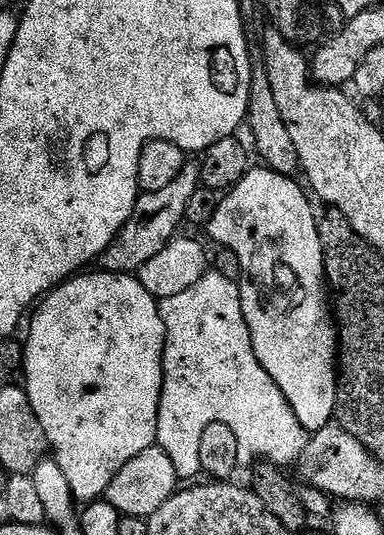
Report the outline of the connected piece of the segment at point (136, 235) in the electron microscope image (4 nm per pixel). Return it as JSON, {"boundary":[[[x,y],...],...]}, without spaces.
{"boundary":[[[186,161],[183,173],[158,191],[141,193],[137,196],[137,203],[133,206],[133,218],[125,222],[121,234],[106,249],[99,260],[100,270],[110,271],[116,275],[131,275],[138,273],[151,257],[156,257],[171,240],[179,235],[185,223],[187,205],[191,197],[202,186],[201,164],[197,161]]]}

